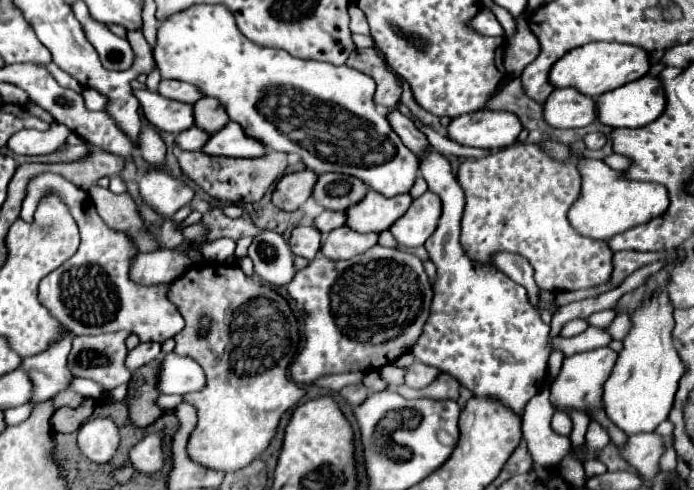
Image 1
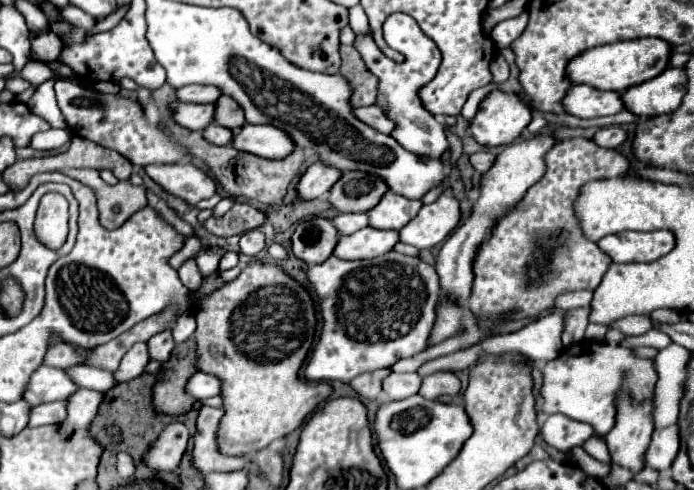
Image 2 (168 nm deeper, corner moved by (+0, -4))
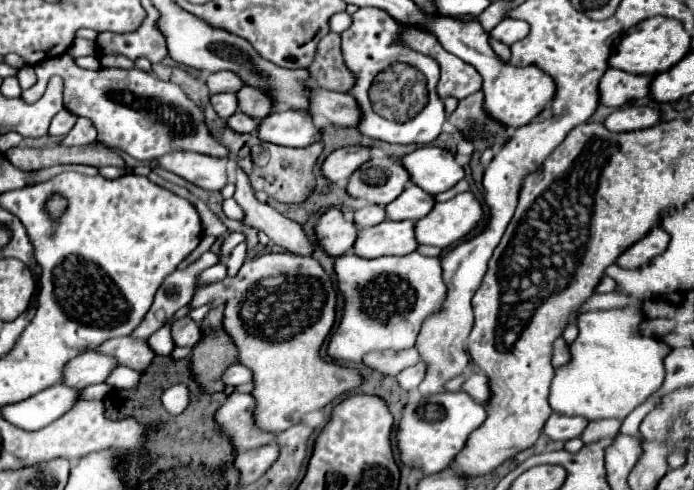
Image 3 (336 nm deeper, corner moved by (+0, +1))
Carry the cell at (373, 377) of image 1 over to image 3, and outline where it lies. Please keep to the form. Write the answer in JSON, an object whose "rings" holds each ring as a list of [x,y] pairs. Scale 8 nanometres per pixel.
{"rings":[[[418,362],[418,364],[414,364],[414,366],[406,368],[406,370],[402,370],[402,372],[396,376],[398,386],[400,386],[402,390],[406,390],[406,392],[416,390],[418,384],[422,382],[422,378],[424,378],[424,370],[426,370],[426,366],[424,366],[422,362]]]}

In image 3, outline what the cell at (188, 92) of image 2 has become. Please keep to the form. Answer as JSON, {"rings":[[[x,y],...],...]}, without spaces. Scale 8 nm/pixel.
{"rings":[[[214,72],[206,78],[206,86],[210,94],[220,94],[220,92],[234,92],[234,88],[242,88],[242,80],[234,72]]]}

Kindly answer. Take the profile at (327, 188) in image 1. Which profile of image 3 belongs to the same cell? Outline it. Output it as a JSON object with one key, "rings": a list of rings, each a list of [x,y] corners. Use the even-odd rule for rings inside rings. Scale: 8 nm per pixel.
{"rings":[[[372,158],[362,164],[348,180],[346,192],[352,198],[364,198],[370,204],[386,206],[408,184],[408,172],[396,158]],[[370,176],[370,178],[368,178]]]}

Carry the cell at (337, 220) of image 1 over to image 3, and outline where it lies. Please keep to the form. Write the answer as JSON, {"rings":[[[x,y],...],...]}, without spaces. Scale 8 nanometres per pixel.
{"rings":[[[368,204],[362,210],[354,212],[354,222],[358,228],[368,228],[368,226],[376,226],[386,218],[384,214],[384,206],[376,206],[376,204]]]}

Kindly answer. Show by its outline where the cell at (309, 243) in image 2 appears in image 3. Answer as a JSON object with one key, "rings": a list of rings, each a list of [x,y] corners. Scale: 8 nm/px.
{"rings":[[[330,208],[316,222],[314,236],[316,236],[316,244],[328,256],[340,256],[354,244],[356,226],[354,226],[354,222],[344,220],[344,216],[338,208]]]}

